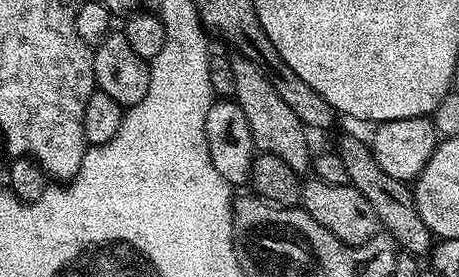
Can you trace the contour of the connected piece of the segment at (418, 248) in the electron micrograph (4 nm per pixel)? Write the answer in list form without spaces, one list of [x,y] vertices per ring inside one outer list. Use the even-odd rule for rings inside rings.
[[[343,137],[337,146],[339,157],[345,163],[345,171],[349,171],[351,186],[365,199],[373,211],[377,211],[377,219],[380,226],[395,240],[400,250],[416,255],[430,254],[433,248],[433,234],[425,227],[421,215],[415,206],[415,195],[412,186],[406,181],[393,179],[393,175],[385,175],[373,155],[370,144],[359,137]]]

